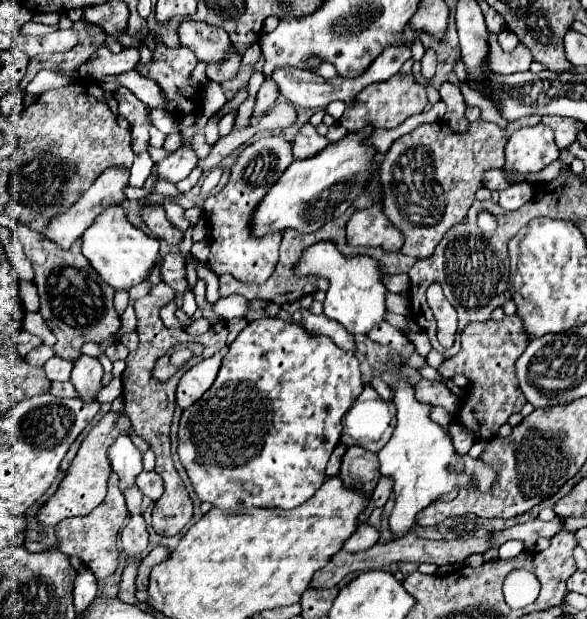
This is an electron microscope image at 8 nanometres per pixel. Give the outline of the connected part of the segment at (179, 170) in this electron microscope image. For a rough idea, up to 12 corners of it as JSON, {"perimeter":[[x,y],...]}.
{"perimeter":[[192,127],[182,131],[182,147],[156,163],[160,179],[178,183],[196,167],[188,147]]}

